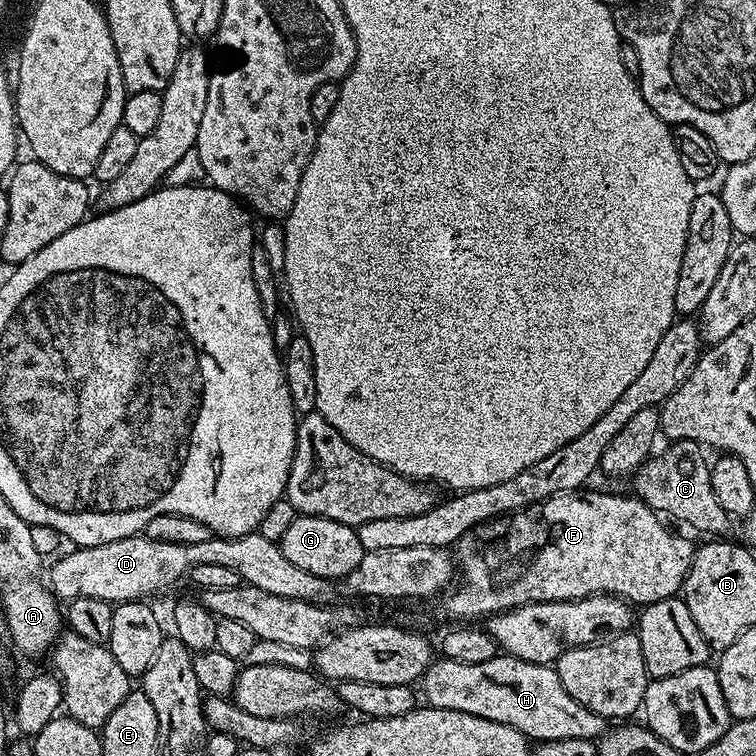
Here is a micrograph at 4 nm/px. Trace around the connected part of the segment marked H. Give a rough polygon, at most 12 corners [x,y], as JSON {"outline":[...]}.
{"outline":[[498,654],[436,658],[427,707],[514,726],[532,742],[595,741],[603,716],[555,667]]}

